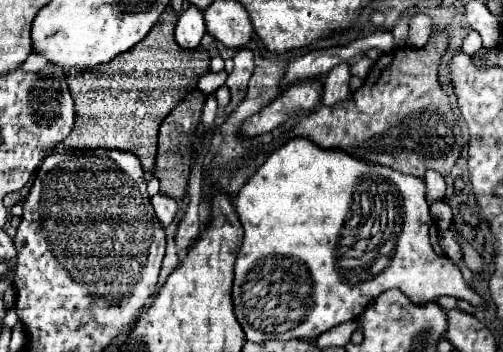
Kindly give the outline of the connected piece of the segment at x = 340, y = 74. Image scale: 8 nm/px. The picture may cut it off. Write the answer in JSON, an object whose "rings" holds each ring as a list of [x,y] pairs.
{"rings":[[[346,63],[336,65],[328,77],[324,79],[324,91],[322,91],[322,103],[324,105],[334,105],[344,101],[350,91],[348,91],[348,81],[350,81],[350,67]]]}

